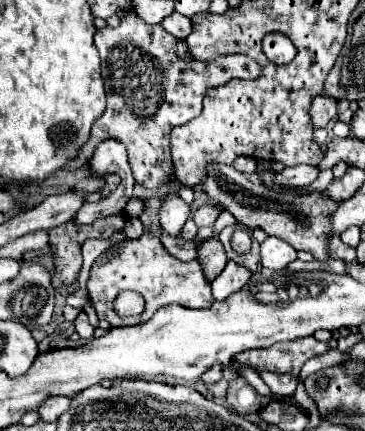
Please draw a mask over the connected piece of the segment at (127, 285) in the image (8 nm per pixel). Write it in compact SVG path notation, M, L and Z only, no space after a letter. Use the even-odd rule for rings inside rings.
M145 232L135 240L125 240L117 244L117 248L109 248L107 252L103 252L103 256L91 268L87 290L99 320L107 320L111 324L113 324L113 300L121 290L135 290L145 298L147 310L141 316L143 320L149 318L153 310L157 310L157 306L165 304L181 304L185 308L205 308L213 304L211 284L203 276L201 264L197 260L191 262L177 260L165 250L161 240L149 232ZM111 252L113 258L109 258Z

